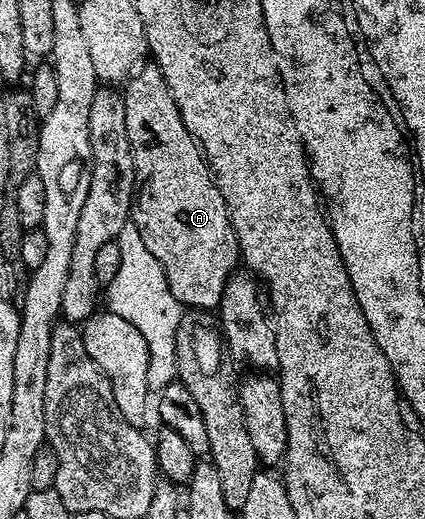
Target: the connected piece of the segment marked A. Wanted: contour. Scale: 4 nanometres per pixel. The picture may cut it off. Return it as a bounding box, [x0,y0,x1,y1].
[121,66,241,308]

